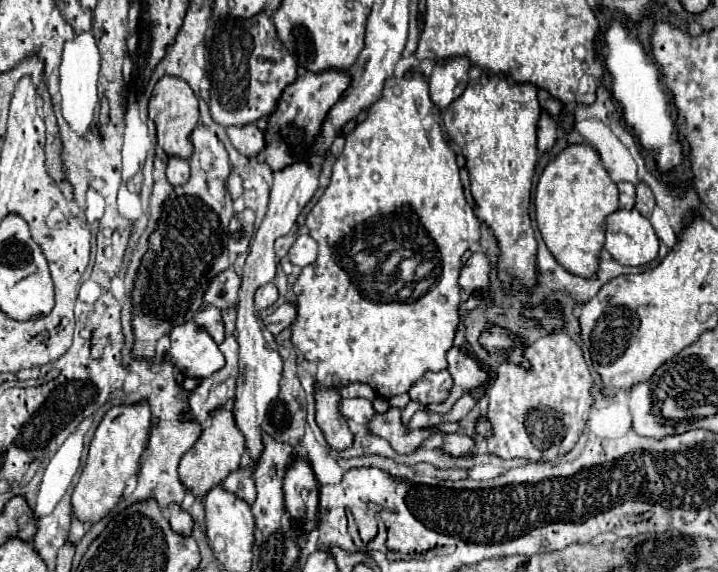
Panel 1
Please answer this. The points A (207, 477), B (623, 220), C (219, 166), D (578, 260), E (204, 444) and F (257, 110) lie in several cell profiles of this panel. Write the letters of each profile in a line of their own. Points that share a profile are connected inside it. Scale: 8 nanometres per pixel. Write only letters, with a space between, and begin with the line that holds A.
A E
B
C
D
F

